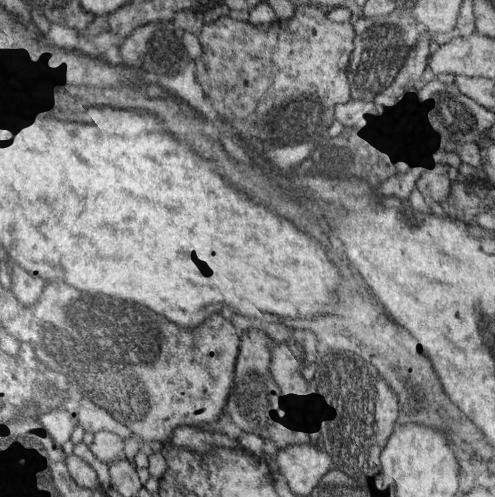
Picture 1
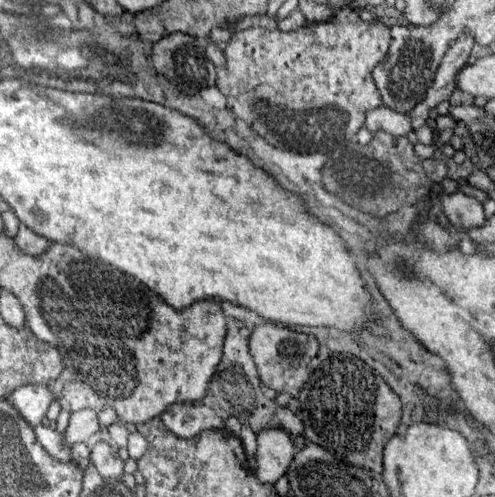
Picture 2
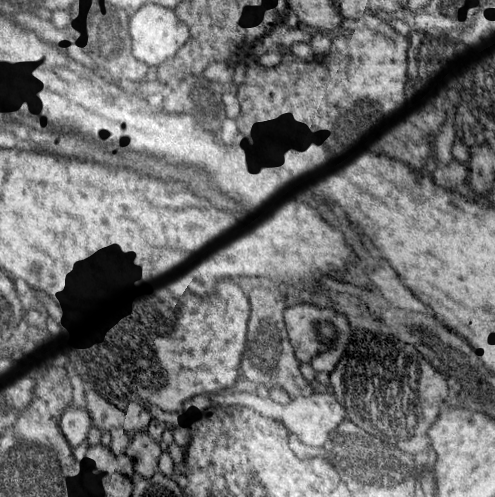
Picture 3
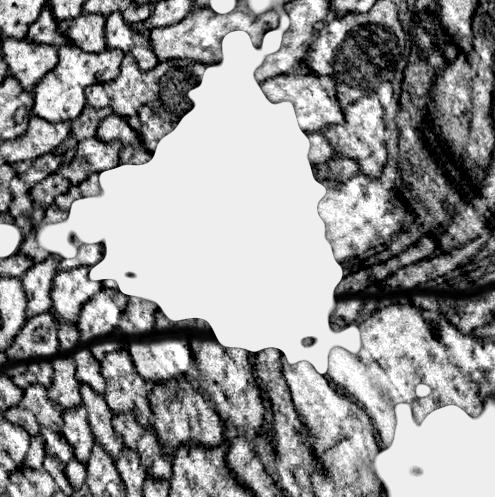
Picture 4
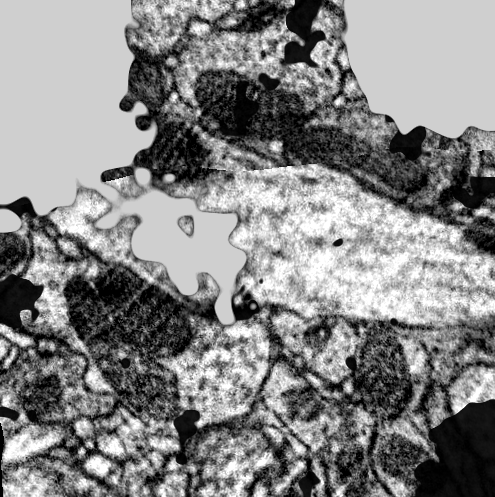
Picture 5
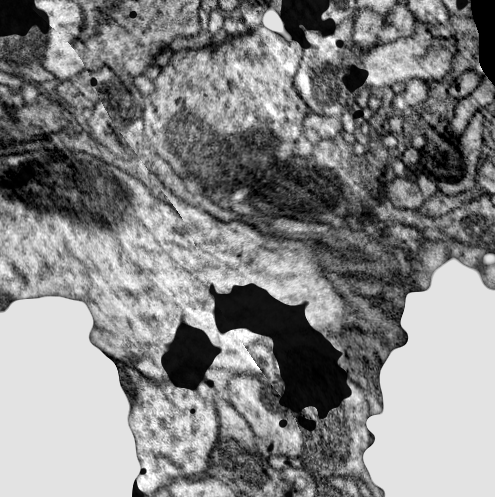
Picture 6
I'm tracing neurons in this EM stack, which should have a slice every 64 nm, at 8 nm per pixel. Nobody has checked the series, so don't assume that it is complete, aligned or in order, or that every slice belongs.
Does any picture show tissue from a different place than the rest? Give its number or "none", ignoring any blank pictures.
4

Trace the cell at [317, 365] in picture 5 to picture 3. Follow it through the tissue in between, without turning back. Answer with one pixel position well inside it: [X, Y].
[311, 329]

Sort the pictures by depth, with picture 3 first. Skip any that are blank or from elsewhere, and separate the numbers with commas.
3, 1, 2, 6, 5

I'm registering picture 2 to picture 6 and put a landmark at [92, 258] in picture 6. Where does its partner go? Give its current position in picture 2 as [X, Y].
[136, 188]

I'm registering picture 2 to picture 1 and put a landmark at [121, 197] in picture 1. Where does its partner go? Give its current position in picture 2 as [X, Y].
[127, 172]

